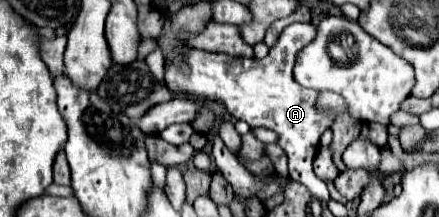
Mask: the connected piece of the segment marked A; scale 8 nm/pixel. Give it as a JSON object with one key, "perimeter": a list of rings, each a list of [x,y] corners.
{"perimeter":[[[290,24],[288,28],[284,28],[276,46],[269,51],[264,60],[232,58],[228,54],[214,54],[214,52],[206,52],[206,50],[186,48],[182,52],[186,54],[186,58],[190,62],[190,76],[186,78],[180,72],[178,64],[168,64],[166,82],[168,82],[170,90],[176,94],[188,92],[188,94],[196,94],[200,98],[220,100],[222,104],[226,104],[228,112],[236,120],[244,120],[252,128],[262,126],[262,128],[274,130],[280,136],[278,144],[288,154],[290,178],[296,182],[302,182],[320,200],[330,200],[324,180],[320,180],[312,170],[312,162],[318,152],[320,136],[326,130],[330,130],[334,118],[332,118],[332,114],[316,108],[320,92],[300,86],[292,76],[298,52],[304,46],[308,46],[308,42],[312,42],[314,38],[316,38],[314,24]]]}

